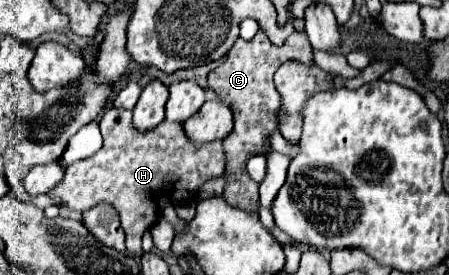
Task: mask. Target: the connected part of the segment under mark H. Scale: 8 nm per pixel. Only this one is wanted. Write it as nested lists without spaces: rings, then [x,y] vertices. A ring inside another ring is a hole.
[[[110,108],[110,110],[104,112],[104,116],[100,120],[100,132],[104,136],[104,146],[94,156],[72,162],[66,168],[64,182],[60,182],[60,186],[56,186],[56,190],[50,190],[48,196],[56,198],[56,200],[62,200],[64,206],[68,206],[76,212],[86,212],[86,210],[90,210],[92,206],[96,206],[100,202],[112,204],[118,210],[122,228],[126,232],[126,250],[128,250],[128,254],[142,254],[142,236],[144,236],[144,232],[150,230],[162,218],[162,200],[168,196],[166,194],[168,192],[166,184],[174,186],[174,194],[200,192],[204,182],[224,174],[222,142],[220,140],[210,142],[212,148],[198,146],[198,144],[194,144],[186,138],[182,126],[176,124],[176,122],[164,120],[148,132],[138,132],[132,126],[132,112],[120,110],[120,108]]]

